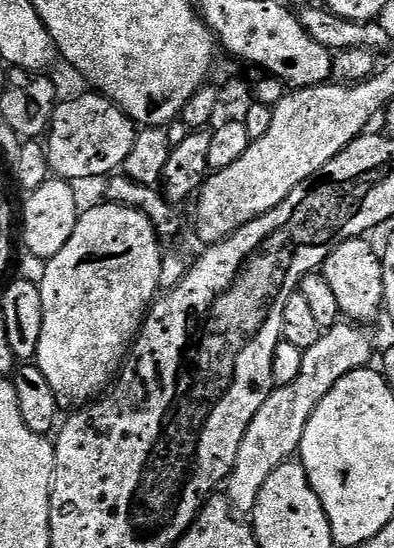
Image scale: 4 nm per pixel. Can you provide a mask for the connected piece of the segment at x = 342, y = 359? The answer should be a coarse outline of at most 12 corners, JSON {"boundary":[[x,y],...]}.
{"boundary":[[361,325],[304,350],[300,376],[252,416],[224,483],[253,515],[268,476],[298,454],[336,380],[371,365]]}

